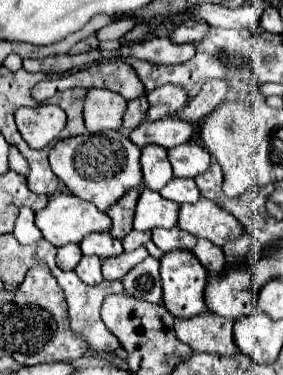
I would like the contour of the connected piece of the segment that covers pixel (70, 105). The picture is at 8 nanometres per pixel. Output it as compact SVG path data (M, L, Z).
M67 89L57 93L53 99L47 99L47 105L59 105L67 113L67 125L61 131L59 139L75 137L79 133L85 133L83 127L83 99L87 95L87 89Z

